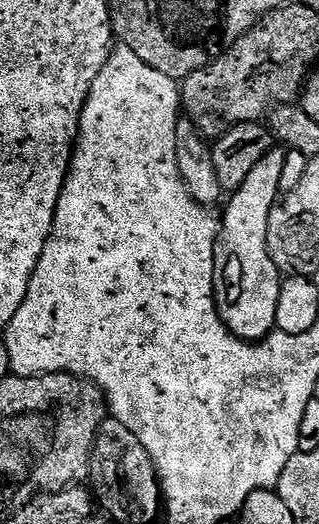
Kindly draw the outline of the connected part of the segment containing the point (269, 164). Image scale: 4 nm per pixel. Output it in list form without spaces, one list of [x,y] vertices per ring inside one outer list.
[[[274,146],[269,149],[255,167],[251,174],[243,178],[243,186],[239,186],[228,197],[229,205],[225,208],[225,216],[220,217],[221,229],[215,242],[215,270],[213,271],[213,297],[217,299],[217,313],[221,315],[221,321],[240,340],[260,342],[276,329],[276,311],[278,309],[280,288],[283,281],[283,273],[271,262],[271,254],[267,250],[267,222],[271,222],[271,214],[278,207],[279,197],[282,195],[279,181],[283,174],[283,158],[286,149]]]

